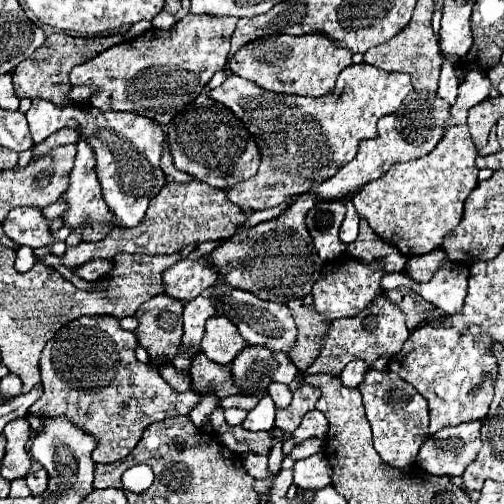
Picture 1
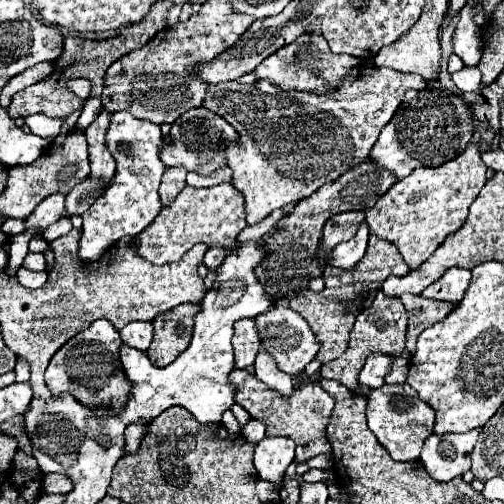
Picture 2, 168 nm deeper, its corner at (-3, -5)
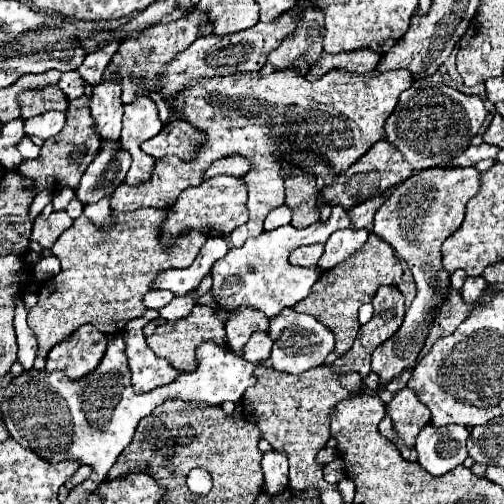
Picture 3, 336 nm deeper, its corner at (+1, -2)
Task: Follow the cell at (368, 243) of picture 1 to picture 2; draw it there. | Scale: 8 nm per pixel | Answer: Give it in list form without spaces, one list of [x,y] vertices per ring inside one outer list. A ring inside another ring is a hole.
[[[369,236],[369,246],[367,246],[367,252],[365,256],[357,262],[357,266],[353,268],[333,268],[333,266],[325,266],[325,272],[323,272],[323,280],[325,280],[325,288],[323,292],[307,292],[307,294],[299,294],[295,298],[291,298],[289,306],[299,312],[309,328],[313,330],[317,342],[319,342],[319,352],[315,356],[315,360],[319,362],[331,362],[335,358],[339,358],[345,348],[347,348],[347,342],[349,342],[349,330],[355,322],[355,314],[349,314],[345,312],[343,304],[341,302],[347,302],[347,300],[355,300],[359,294],[363,292],[371,292],[371,290],[379,290],[381,284],[385,282],[387,276],[405,276],[409,272],[409,266],[405,264],[405,260],[401,258],[397,246],[393,246],[391,242],[379,238],[379,236]]]

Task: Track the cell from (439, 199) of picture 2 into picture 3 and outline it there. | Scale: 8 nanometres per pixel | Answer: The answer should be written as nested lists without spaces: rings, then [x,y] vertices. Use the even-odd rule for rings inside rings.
[[[475,167],[457,169],[425,169],[401,183],[393,195],[377,209],[373,221],[373,233],[387,241],[397,255],[401,255],[417,283],[417,295],[405,313],[399,331],[381,343],[371,361],[371,371],[381,379],[393,379],[407,369],[413,369],[417,357],[425,345],[433,323],[433,311],[437,311],[441,299],[451,291],[451,275],[441,267],[441,245],[455,233],[465,217],[465,203],[479,189],[479,171]]]

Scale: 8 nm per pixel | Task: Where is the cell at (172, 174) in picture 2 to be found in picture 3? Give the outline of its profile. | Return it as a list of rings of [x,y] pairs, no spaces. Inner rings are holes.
[[[293,69],[277,71],[261,79],[249,77],[215,77],[193,81],[185,91],[173,99],[175,111],[207,135],[201,151],[191,161],[179,157],[157,159],[151,171],[151,179],[141,185],[119,185],[109,197],[113,211],[135,211],[143,207],[171,207],[179,193],[187,187],[199,185],[203,181],[205,169],[221,157],[239,153],[253,163],[253,169],[245,175],[249,187],[249,221],[229,235],[231,247],[241,247],[245,239],[263,233],[263,221],[267,213],[283,205],[285,183],[281,177],[281,167],[275,159],[285,159],[295,163],[295,155],[287,153],[285,147],[293,145],[301,151],[317,153],[329,159],[329,165],[341,173],[351,167],[361,155],[373,147],[373,143],[385,139],[385,121],[393,113],[399,95],[413,85],[413,75],[405,69],[379,73],[349,73],[343,69],[333,69],[315,83],[309,83],[301,73],[295,75]]]

